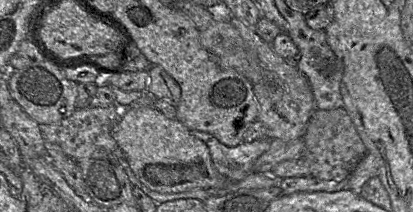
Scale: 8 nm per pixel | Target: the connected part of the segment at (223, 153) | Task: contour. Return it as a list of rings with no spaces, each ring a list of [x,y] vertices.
[[[199,130],[190,132],[207,145],[214,167],[230,181],[241,181],[254,173],[255,161],[269,148],[271,140],[265,138],[228,147],[209,133]]]

